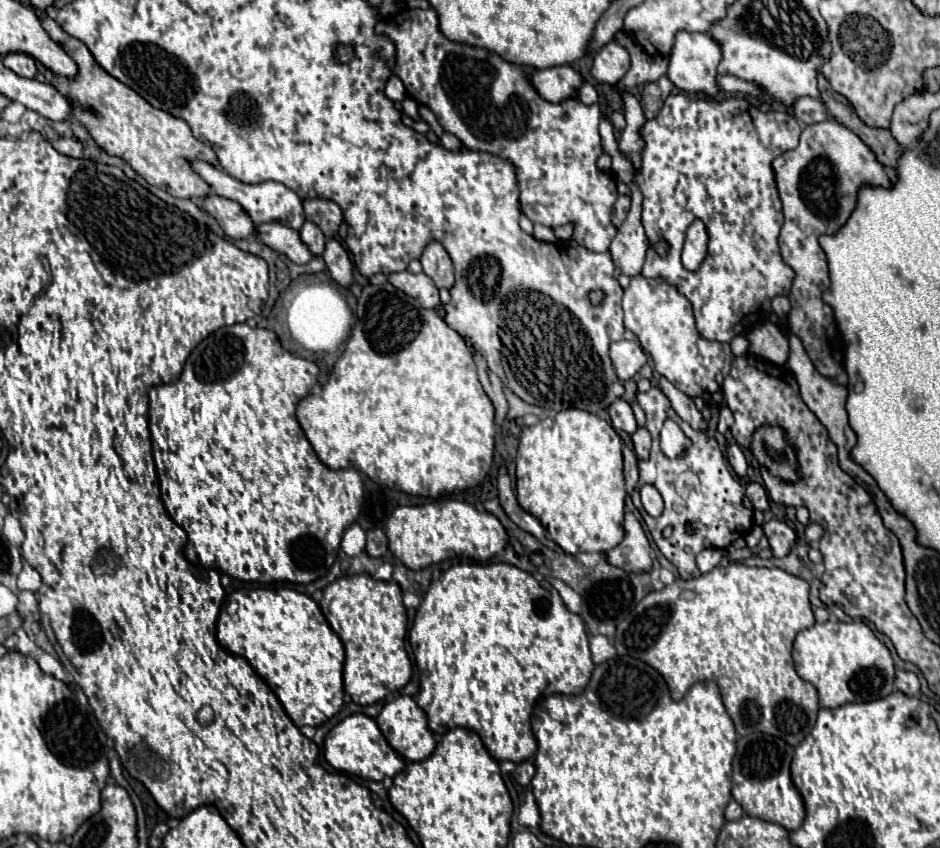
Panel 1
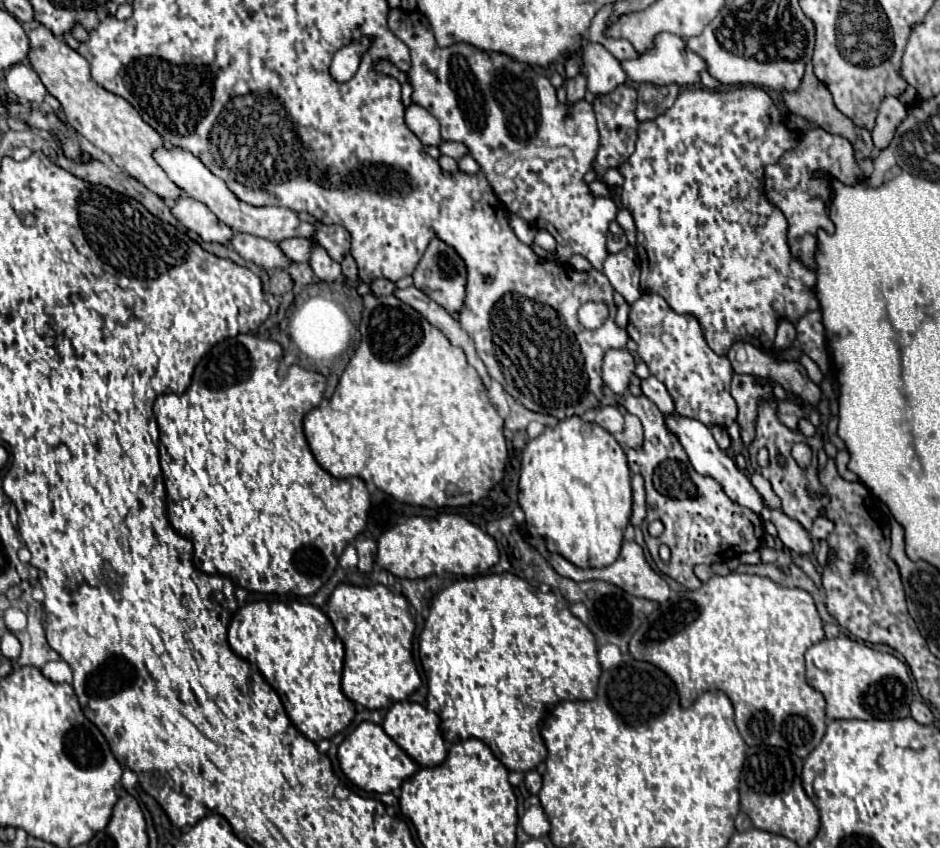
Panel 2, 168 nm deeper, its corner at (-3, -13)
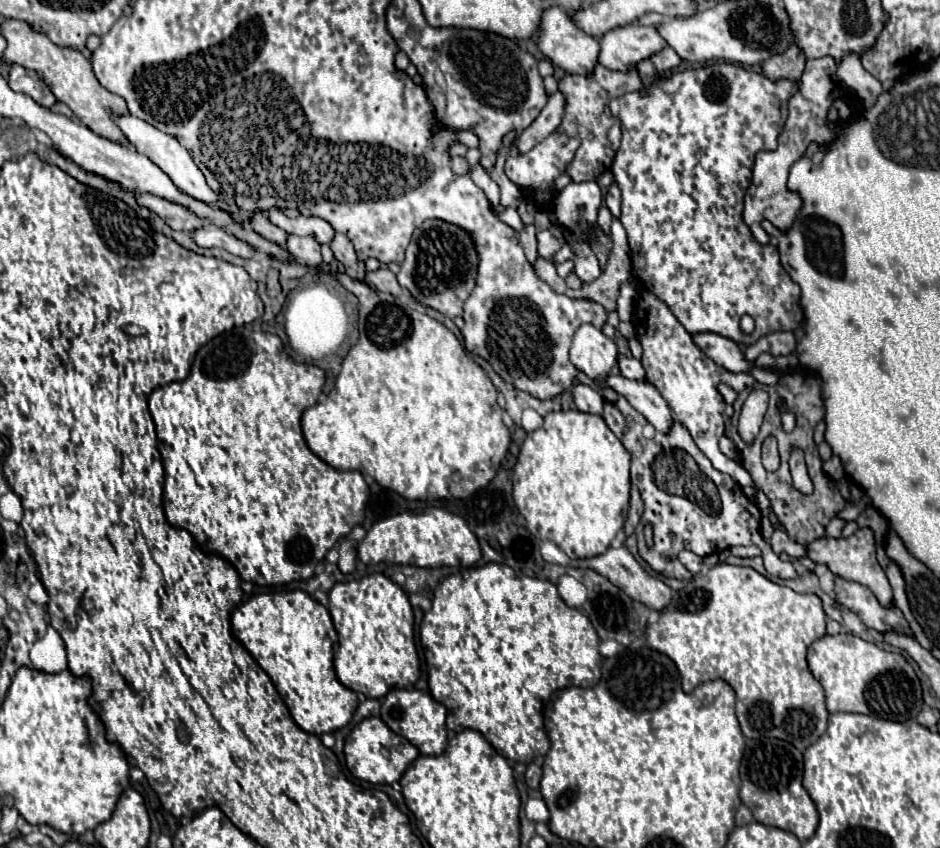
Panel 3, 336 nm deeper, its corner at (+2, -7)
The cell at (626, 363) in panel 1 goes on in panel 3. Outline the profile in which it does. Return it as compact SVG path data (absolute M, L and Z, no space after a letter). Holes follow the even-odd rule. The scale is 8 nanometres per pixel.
M581 324L573 334L571 362L589 378L605 376L617 362L617 344L591 324Z

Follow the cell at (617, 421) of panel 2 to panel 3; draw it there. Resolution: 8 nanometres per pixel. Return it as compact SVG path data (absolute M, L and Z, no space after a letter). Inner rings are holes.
M575 384L571 388L573 394L573 402L577 406L577 410L581 412L589 412L589 414L601 414L603 408L603 396L599 392L595 392L591 386L585 384Z

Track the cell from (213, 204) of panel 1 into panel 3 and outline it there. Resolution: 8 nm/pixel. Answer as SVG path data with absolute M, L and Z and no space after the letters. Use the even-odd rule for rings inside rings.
M133 192L133 196L135 196L139 206L145 206L151 212L155 212L173 230L191 232L193 228L201 228L203 226L201 220L197 220L197 216L189 216L189 212L185 212L185 208L181 208L179 204L169 204L169 200L161 200L161 198L151 196L151 194Z

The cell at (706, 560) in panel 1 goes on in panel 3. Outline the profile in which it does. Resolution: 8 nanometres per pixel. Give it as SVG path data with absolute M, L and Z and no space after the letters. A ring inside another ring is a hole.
M683 550L683 552L679 554L679 560L685 564L685 568L687 568L691 574L699 574L699 572L703 570L703 558L697 556L697 554L693 554L693 552L689 552L689 550Z

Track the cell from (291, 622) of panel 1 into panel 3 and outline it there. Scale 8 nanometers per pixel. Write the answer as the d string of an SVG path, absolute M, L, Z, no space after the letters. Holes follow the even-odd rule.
M303 590L257 594L233 612L231 628L233 636L269 674L293 720L305 732L321 736L343 728L351 720L359 700L335 676L333 646L337 632L323 604Z

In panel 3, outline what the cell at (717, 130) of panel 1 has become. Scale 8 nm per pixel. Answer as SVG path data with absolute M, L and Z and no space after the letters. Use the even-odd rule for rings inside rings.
M713 62L701 68L677 70L647 88L627 92L609 102L613 116L621 120L623 132L611 170L623 196L619 220L627 230L633 274L641 286L671 308L689 334L715 332L737 344L751 346L767 334L797 330L803 324L799 286L781 266L777 248L773 244L757 244L749 236L749 228L741 224L741 208L755 154L777 148L777 132L785 124L787 102L795 92L797 82L793 80L769 80L737 64ZM743 314L755 320L751 336L739 328Z

